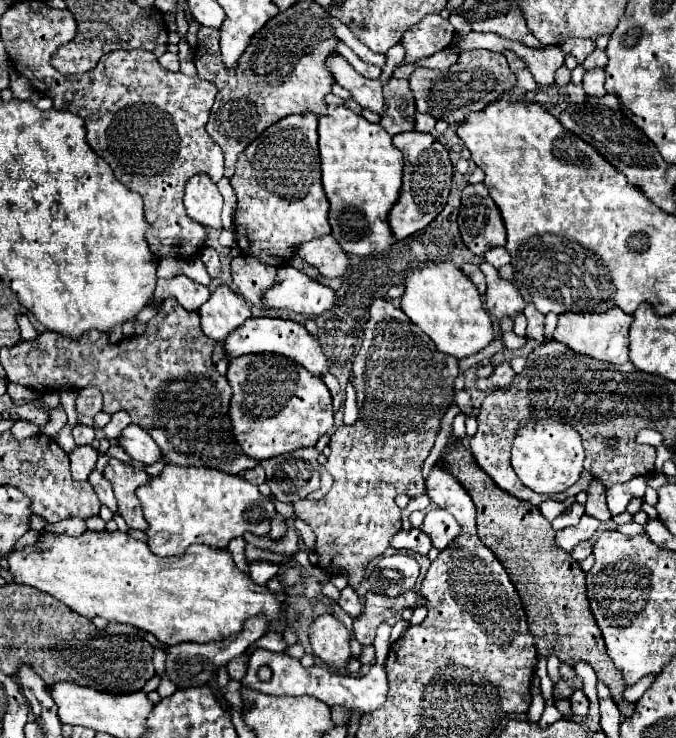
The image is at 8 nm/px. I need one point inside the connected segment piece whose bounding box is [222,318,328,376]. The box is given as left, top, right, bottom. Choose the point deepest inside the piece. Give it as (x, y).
(285, 337)

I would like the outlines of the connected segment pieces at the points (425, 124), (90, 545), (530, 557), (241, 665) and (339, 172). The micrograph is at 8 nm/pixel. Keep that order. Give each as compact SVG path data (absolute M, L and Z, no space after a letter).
M416 112L416 114L414 114L414 120L416 120L414 130L418 130L418 132L432 132L432 130L434 130L436 120L434 120L430 114L420 114L420 112Z
M86 530L82 536L76 538L66 534L42 534L38 536L34 546L8 552L6 560L8 572L12 574L16 584L46 592L56 600L64 602L80 616L102 616L108 622L132 624L140 630L154 634L162 644L168 646L182 642L220 642L230 634L240 632L246 618L264 612L270 620L276 620L284 610L284 604L278 604L266 586L256 586L250 576L242 574L236 568L228 550L214 550L202 544L194 544L178 558L162 560L160 556L154 556L150 552L146 542L134 540L124 532Z
M466 440L450 442L448 450L444 452L444 464L450 472L454 472L456 480L464 486L476 506L476 526L482 544L488 546L502 562L514 588L520 594L538 656L556 656L562 664L568 666L578 662L590 664L596 670L598 680L608 686L622 716L630 718L636 704L630 704L624 698L626 684L622 672L608 656L604 636L592 616L590 600L586 596L586 574L568 552L562 552L556 546L556 532L550 522L540 514L538 506L516 500L498 488L494 480L490 480L490 476L486 476L486 472L482 472L482 468L476 464Z
M244 653L241 656L232 659L227 664L226 668L231 679L234 679L236 681L242 680L242 678L246 674L248 660L249 656Z
M328 106L328 112L320 116L318 122L318 144L320 144L320 162L322 162L322 186L330 202L330 228L336 242L344 252L368 256L372 252L382 252L390 244L394 244L394 236L388 226L388 212L398 200L402 186L402 152L398 152L392 144L392 138L382 130L380 124L370 124L362 116L354 114L346 106Z

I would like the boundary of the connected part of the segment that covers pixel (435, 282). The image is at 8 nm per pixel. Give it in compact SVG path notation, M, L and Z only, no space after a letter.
M440 262L410 272L404 282L400 308L426 336L430 336L440 352L458 360L476 354L494 340L490 314L484 310L476 286L456 264Z

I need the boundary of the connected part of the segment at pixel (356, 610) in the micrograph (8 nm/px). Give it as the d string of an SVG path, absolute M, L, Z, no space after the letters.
M346 586L346 588L342 590L338 604L340 604L340 608L342 608L350 618L358 618L358 616L362 614L360 598L358 598L358 594L356 594L350 586Z

